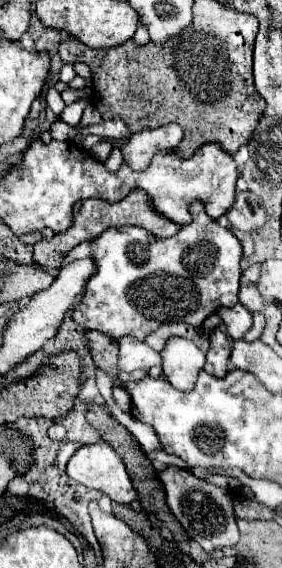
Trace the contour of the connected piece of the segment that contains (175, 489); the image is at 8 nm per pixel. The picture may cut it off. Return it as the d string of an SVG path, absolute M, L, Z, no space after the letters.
M170 465L166 471L158 473L160 481L164 483L166 489L166 501L176 515L176 519L182 523L186 533L200 543L204 551L212 549L222 549L226 545L236 545L238 543L238 527L236 527L236 517L232 509L232 497L226 489L216 487L204 479L198 479L186 469L178 469Z

